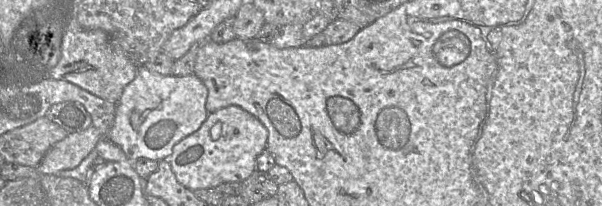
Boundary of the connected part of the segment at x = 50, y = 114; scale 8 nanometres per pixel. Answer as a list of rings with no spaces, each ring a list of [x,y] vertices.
[[[64,101],[54,104],[45,115],[67,133],[81,132],[92,125],[92,118],[79,102]]]

